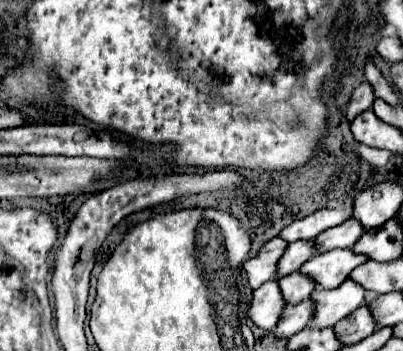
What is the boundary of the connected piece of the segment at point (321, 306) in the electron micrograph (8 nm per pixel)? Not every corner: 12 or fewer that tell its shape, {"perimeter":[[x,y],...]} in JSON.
{"perimeter":[[345,280],[313,290],[311,326],[329,328],[363,304],[365,290]]}

